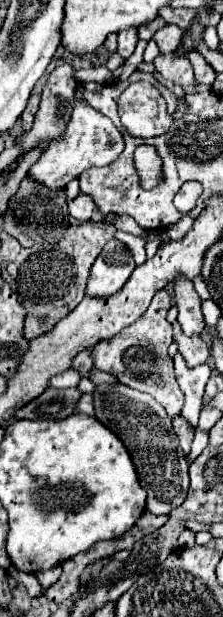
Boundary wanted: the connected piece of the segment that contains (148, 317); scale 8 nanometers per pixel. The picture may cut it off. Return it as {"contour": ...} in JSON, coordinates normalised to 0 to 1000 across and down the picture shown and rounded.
{"contour":[[[744,470],[700,473],[664,502],[601,525],[556,532],[511,548],[422,561],[422,593],[457,603],[511,606],[556,626],[682,639],[682,645],[735,658],[762,681],[780,681],[825,658],[825,639],[789,619],[771,580],[753,574],[753,561],[771,558],[771,525],[744,522],[744,509],[762,496],[771,480]]]}

